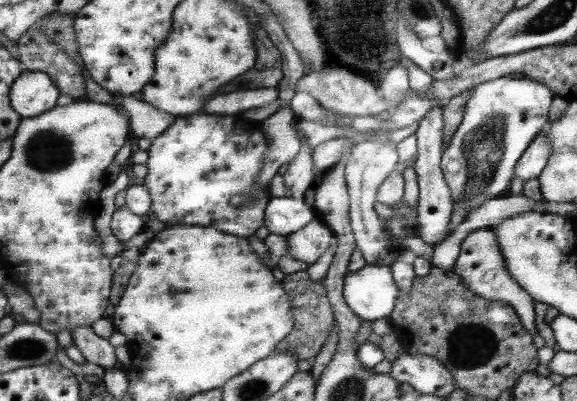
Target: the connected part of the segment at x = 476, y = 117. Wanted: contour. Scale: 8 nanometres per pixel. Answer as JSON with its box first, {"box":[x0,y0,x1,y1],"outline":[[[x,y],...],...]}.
{"box":[439,77,554,213],"outline":[[[501,77],[473,88],[462,121],[449,138],[439,163],[452,209],[457,202],[465,202],[469,213],[485,200],[508,194],[517,161],[543,124],[549,122],[547,115],[554,97],[544,85],[525,77]]]}

